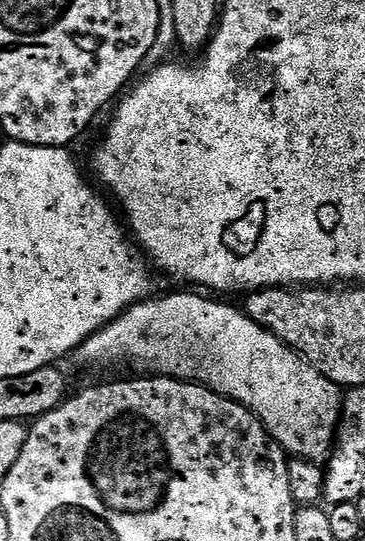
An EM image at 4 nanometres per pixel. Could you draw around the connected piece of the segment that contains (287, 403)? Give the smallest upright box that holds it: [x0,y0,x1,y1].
[80,295,344,460]

